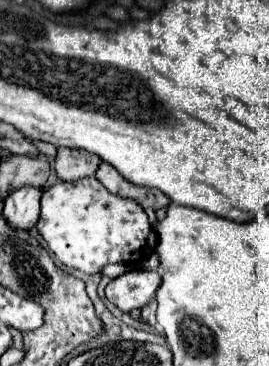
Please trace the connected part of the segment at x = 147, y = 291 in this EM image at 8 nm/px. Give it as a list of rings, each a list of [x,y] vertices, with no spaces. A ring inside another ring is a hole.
[[[132,269],[116,277],[106,287],[106,297],[120,311],[130,313],[134,309],[142,309],[144,305],[148,305],[154,299],[160,283],[162,283],[162,277],[156,271]]]

